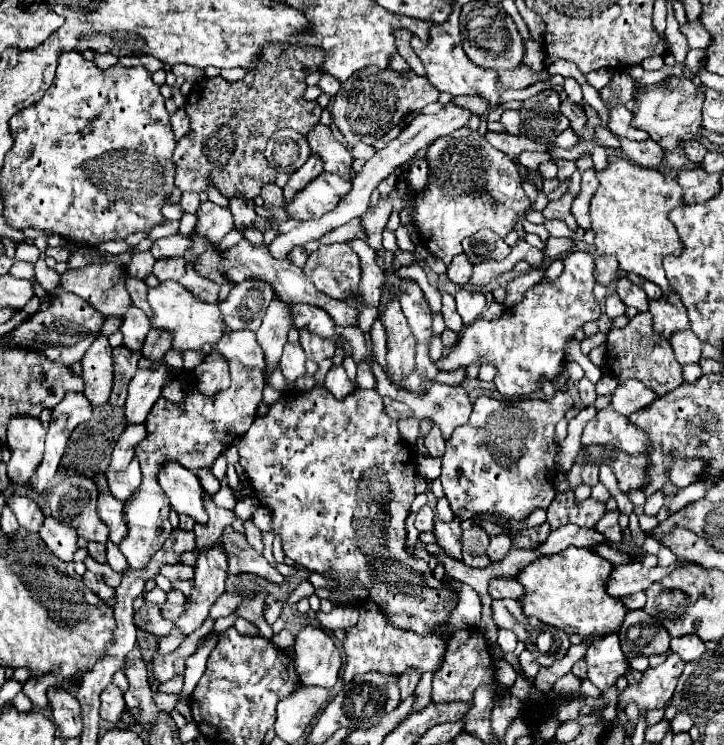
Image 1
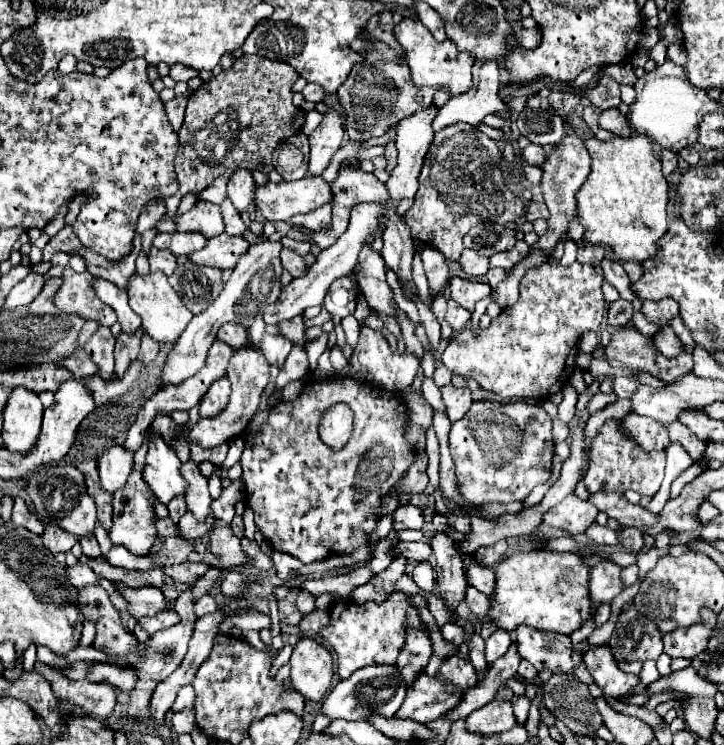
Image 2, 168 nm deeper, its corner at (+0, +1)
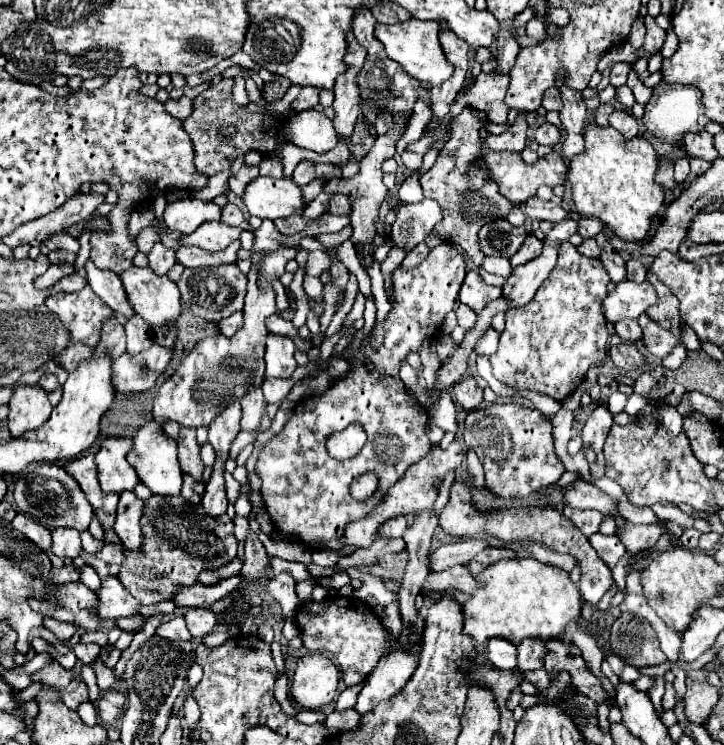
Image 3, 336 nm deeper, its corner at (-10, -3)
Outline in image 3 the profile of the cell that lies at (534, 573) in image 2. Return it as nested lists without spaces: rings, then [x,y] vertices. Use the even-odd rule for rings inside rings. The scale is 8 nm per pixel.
[[[531,558],[499,560],[475,576],[479,588],[461,606],[463,634],[469,634],[479,644],[491,638],[505,638],[519,644],[523,638],[557,638],[567,622],[577,622],[581,614],[581,594],[569,574],[541,564]]]

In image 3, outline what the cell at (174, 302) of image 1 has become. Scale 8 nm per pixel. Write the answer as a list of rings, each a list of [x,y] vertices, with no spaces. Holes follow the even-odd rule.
[[[137,266],[123,270],[119,276],[131,308],[147,324],[163,326],[169,320],[177,320],[177,314],[181,314],[181,302],[175,282],[167,276],[153,274],[149,268]]]

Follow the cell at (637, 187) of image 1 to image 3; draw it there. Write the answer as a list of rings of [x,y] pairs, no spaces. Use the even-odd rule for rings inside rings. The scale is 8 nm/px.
[[[597,124],[585,128],[583,140],[585,150],[569,160],[567,172],[577,212],[581,216],[599,218],[625,242],[643,242],[653,214],[661,212],[665,204],[663,188],[653,182],[657,170],[655,148],[645,138],[623,140],[615,128],[603,128]]]

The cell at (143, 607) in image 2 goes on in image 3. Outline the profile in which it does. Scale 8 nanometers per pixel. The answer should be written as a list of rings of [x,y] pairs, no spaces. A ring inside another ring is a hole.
[[[109,576],[101,580],[101,588],[95,590],[97,606],[91,608],[91,614],[97,614],[101,620],[115,620],[123,616],[135,616],[139,610],[139,602],[127,594],[125,586],[117,576]]]

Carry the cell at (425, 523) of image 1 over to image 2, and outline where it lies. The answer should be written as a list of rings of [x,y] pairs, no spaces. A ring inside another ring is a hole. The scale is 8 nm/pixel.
[[[407,504],[395,510],[395,522],[393,522],[395,530],[421,530],[425,526],[425,512],[419,506]]]

